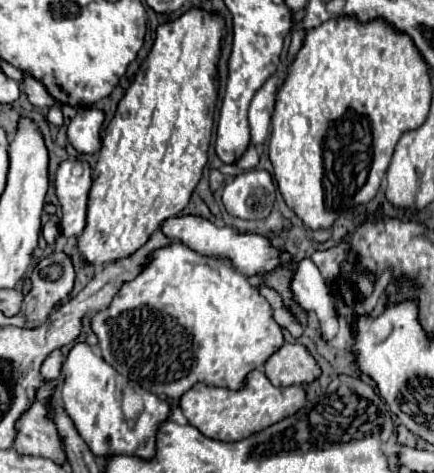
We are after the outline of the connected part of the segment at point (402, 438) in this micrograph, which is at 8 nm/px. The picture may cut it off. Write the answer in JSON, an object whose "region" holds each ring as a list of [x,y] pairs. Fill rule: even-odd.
{"region":[[[398,425],[398,427],[396,427],[396,437],[398,437],[398,441],[400,441],[402,445],[406,445],[406,447],[416,447],[416,437],[414,437],[404,425]]]}

